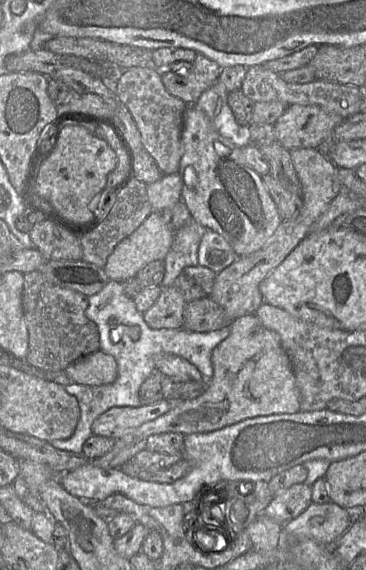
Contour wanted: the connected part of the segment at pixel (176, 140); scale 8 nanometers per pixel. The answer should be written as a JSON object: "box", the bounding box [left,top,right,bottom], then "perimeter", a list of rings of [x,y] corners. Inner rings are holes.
{"box":[101,67,189,175],"perimeter":[[[132,67],[120,70],[117,75],[112,74],[112,80],[107,77],[101,78],[110,89],[114,89],[120,101],[127,107],[135,121],[137,128],[141,134],[143,148],[153,157],[158,168],[164,175],[179,172],[180,160],[183,155],[182,145],[182,128],[184,112],[189,106],[181,99],[171,95],[161,79],[161,72],[153,67]]]}

